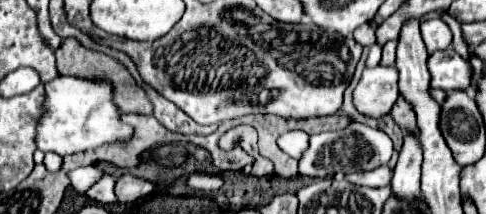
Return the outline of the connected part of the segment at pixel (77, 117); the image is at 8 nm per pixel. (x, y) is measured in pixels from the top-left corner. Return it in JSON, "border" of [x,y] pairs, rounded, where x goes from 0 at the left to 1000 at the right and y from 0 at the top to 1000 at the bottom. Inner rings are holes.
{"border":[[[117,355],[93,393],[93,495],[84,495],[84,551],[72,598],[72,673],[88,710],[117,710],[126,729],[183,701],[216,664],[261,654],[270,589],[245,561],[245,514],[228,477],[233,411],[220,383],[183,383],[150,355]],[[216,523],[216,607],[212,607]]]}

